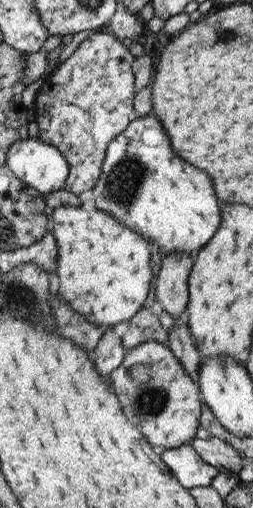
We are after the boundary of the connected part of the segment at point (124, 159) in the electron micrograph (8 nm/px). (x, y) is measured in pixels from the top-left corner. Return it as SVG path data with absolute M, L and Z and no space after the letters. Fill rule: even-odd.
M134 117L108 142L98 180L91 189L94 208L109 214L132 233L156 241L163 256L194 253L207 243L220 225L210 179L178 159L154 117Z

